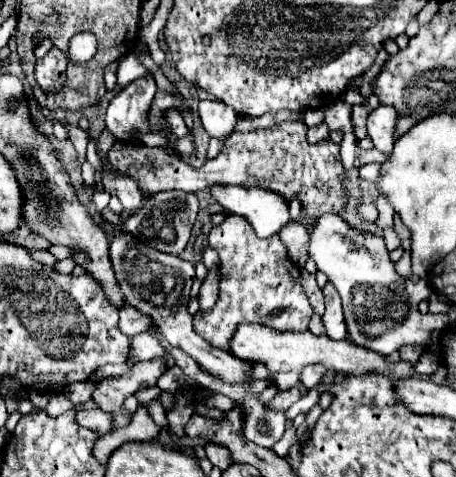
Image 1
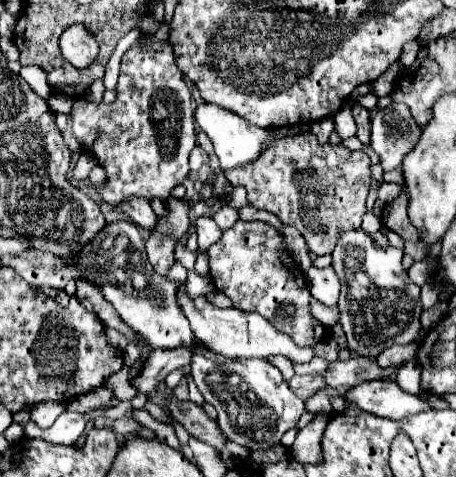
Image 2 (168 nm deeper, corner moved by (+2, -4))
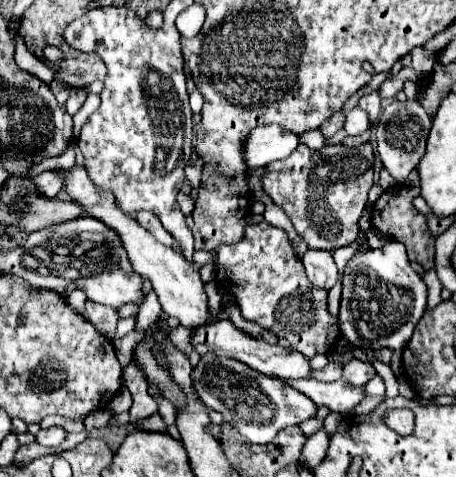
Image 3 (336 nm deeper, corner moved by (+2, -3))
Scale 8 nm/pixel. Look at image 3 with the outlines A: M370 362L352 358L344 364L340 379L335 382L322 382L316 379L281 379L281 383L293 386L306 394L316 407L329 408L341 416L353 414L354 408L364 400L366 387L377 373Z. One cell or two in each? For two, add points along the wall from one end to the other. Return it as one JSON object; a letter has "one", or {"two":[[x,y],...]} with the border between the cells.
{"A":{"two":[[341,376],[355,386],[364,387]]}}

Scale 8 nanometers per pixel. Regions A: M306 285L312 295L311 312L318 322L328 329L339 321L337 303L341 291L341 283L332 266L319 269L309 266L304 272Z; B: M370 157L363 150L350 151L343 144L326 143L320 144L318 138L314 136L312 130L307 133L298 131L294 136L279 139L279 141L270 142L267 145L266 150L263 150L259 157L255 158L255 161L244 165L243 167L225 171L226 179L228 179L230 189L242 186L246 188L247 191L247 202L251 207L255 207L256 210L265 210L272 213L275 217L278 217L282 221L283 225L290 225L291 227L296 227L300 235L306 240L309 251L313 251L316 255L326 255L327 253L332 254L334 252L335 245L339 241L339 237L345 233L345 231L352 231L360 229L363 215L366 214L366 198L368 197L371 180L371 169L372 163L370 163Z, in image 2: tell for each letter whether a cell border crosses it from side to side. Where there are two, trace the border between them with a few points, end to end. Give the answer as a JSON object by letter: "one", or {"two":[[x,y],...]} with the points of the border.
{"A":{"two":[[312,298],[319,300],[323,304],[336,305]]},"B":"one"}

